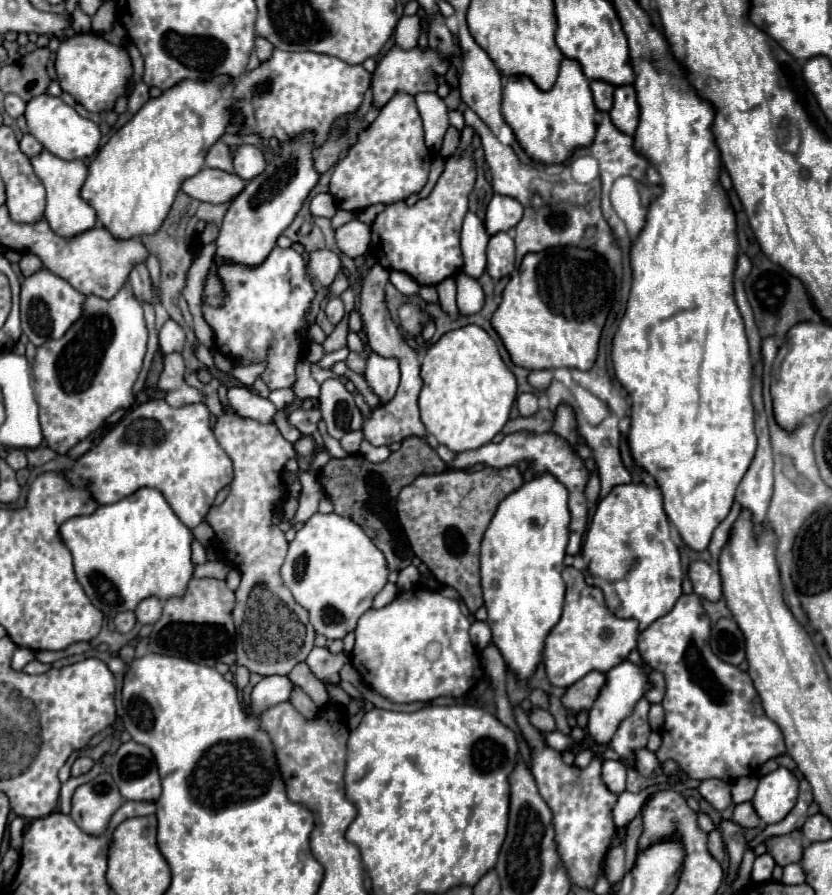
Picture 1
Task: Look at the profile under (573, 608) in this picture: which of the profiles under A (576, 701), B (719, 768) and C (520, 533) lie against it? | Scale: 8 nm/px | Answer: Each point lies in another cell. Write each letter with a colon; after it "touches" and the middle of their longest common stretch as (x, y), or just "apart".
A: touches (583, 677)
B: touches (636, 639)
C: touches (560, 615)

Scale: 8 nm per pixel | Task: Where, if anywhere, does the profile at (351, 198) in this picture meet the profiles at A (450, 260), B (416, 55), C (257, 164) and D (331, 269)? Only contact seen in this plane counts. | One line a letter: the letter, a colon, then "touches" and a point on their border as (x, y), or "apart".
A: touches (394, 201)
B: touches (394, 95)
C: apart
D: apart

